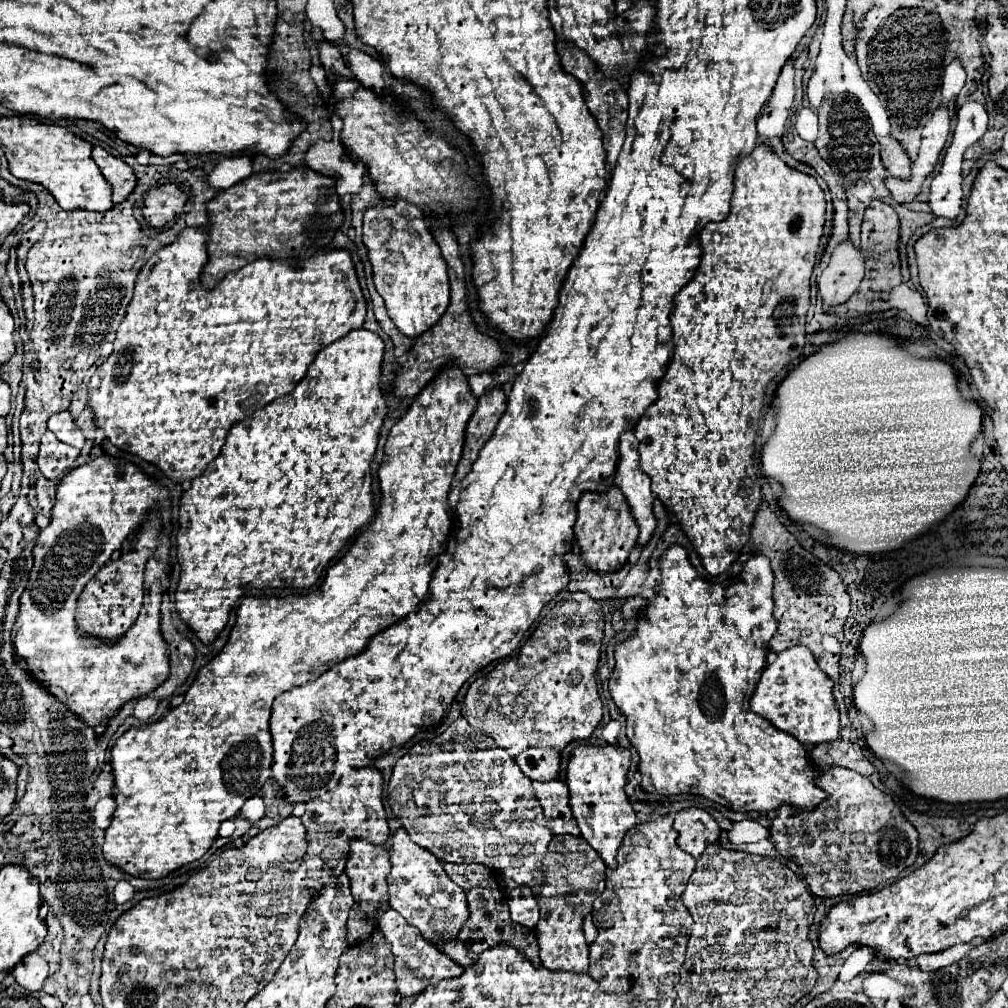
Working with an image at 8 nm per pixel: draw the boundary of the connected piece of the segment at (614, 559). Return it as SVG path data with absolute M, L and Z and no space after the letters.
M612 484L604 492L584 492L580 496L574 532L580 544L584 564L598 572L610 572L620 568L626 562L630 548L638 540L638 524L634 522L630 504L626 502L622 490L616 484Z

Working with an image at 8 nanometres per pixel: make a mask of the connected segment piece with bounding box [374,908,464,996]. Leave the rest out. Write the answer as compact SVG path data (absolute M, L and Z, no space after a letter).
M394 908L376 910L374 920L376 920L376 928L392 944L392 954L396 958L396 964L394 964L396 984L398 984L398 992L402 996L416 996L430 984L436 984L436 982L440 982L444 978L452 978L452 976L462 974L464 968L460 968L454 960L450 960L446 954L442 954L434 944L424 940L420 936L420 930L410 926Z

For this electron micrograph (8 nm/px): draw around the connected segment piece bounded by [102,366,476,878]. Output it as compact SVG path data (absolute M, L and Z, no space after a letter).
M446 366L434 380L432 384L428 384L412 402L412 406L408 408L408 412L392 426L386 446L384 446L384 462L378 470L378 478L380 478L380 490L382 490L382 502L378 508L378 514L374 518L374 522L362 530L354 542L354 546L332 566L329 568L322 586L318 590L306 592L306 594L288 594L284 598L278 596L246 596L238 608L236 614L236 624L230 632L230 638L226 642L226 646L220 650L220 654L216 658L212 658L204 668L198 670L192 686L188 688L188 692L184 694L184 702L176 708L172 708L166 718L160 718L154 724L146 724L146 726L138 726L138 728L130 728L126 730L114 744L112 748L112 770L114 770L114 780L118 786L118 792L114 796L116 800L116 810L112 816L112 824L106 828L106 840L104 840L104 858L114 864L120 866L124 872L132 874L132 876L142 876L142 878L162 878L168 872L198 860L216 840L218 836L218 826L222 820L228 820L232 816L236 816L242 808L242 804L254 796L264 782L270 778L270 766L272 766L272 754L274 754L274 746L272 746L272 736L270 736L270 710L272 710L272 702L276 696L280 696L282 692L296 688L304 682L310 682L314 678L320 676L320 672L328 670L330 666L334 666L336 662L340 662L344 656L352 656L358 654L366 644L368 638L372 638L372 634L388 628L390 624L398 622L400 618L404 618L406 614L410 614L412 610L416 610L416 606L424 600L426 592L428 592L428 582L438 566L438 556L446 550L446 538L450 532L450 506L448 506L448 490L450 490L450 482L452 476L456 472L456 464L460 462L462 456L462 446L464 446L464 430L468 424L468 418L472 416L476 408L476 396L470 392L468 388L468 380L466 376L456 368L456 366Z

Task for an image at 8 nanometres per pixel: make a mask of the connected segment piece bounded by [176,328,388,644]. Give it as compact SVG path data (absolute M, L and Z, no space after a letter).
M364 328L352 330L344 338L324 346L318 352L318 356L314 358L314 362L310 364L306 376L298 382L298 386L290 394L276 398L274 402L264 406L254 416L248 416L248 418L244 418L242 422L238 422L230 428L226 444L222 446L218 458L214 462L210 462L208 468L198 478L192 480L190 490L184 492L184 496L180 500L180 514L178 514L180 530L178 530L178 536L176 536L178 562L182 566L180 582L178 582L178 590L176 590L176 610L178 610L180 618L198 634L198 638L204 644L212 644L214 638L220 634L220 630L226 626L230 610L236 604L236 600L244 594L246 586L252 586L252 588L286 588L286 584L288 584L288 586L294 586L294 588L310 588L310 586L318 584L324 576L328 562L374 516L370 462L372 462L374 452L376 452L380 428L382 428L384 418L388 414L386 396L382 392L382 358L384 358L382 338L374 332L370 332L370 330L364 330Z

